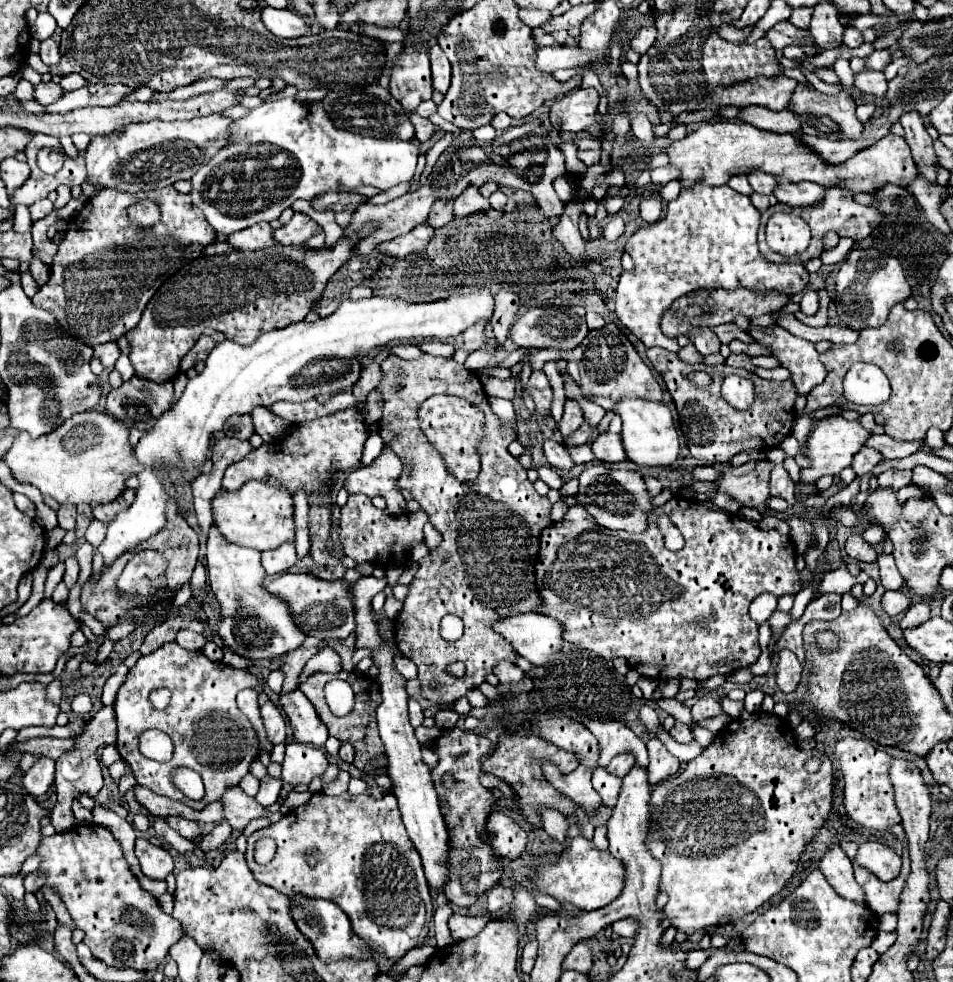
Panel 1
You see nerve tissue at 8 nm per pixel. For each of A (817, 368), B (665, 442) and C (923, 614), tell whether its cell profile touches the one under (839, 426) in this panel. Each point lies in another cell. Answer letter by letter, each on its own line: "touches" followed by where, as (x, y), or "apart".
A: apart
B: apart
C: apart

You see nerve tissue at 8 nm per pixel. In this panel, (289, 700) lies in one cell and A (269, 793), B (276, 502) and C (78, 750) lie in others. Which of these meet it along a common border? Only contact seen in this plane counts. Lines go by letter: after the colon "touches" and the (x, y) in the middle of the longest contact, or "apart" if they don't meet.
A: apart
B: apart
C: apart

